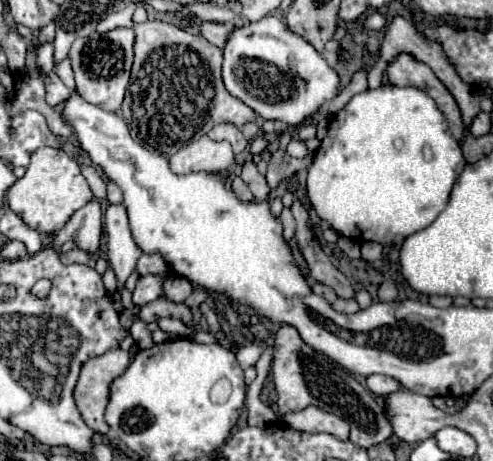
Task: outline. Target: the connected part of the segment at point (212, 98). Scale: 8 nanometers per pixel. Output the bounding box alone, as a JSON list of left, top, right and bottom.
[129,19,257,155]

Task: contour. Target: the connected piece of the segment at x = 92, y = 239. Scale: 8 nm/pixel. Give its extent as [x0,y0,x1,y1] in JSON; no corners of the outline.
[53,199,103,253]

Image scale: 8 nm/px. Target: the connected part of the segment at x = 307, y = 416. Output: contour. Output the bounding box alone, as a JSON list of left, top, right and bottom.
[283,407,349,441]

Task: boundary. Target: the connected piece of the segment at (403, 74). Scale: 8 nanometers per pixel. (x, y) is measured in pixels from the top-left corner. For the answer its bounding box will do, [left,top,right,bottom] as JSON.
[387,53,465,141]

